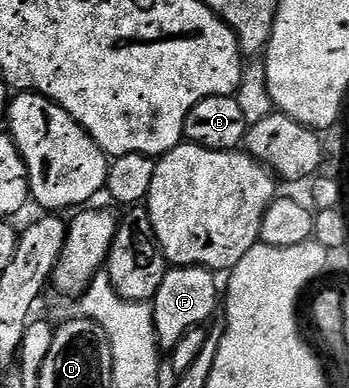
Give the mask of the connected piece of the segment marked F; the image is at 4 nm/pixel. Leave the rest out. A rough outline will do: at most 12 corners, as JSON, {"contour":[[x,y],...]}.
{"contour":[[206,267],[166,272],[152,317],[163,352],[220,311]]}

